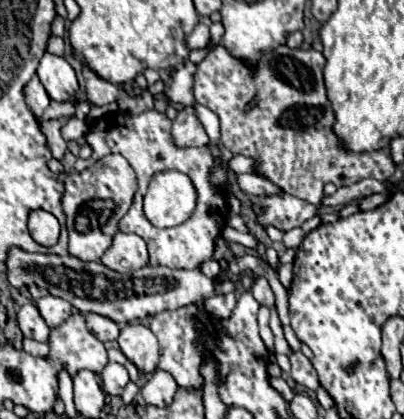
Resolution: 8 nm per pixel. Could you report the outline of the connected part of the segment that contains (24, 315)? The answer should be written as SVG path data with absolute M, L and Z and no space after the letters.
M26 304L18 312L18 326L26 338L32 338L36 342L48 342L50 328L44 326L44 320L40 318L40 312L34 304Z

